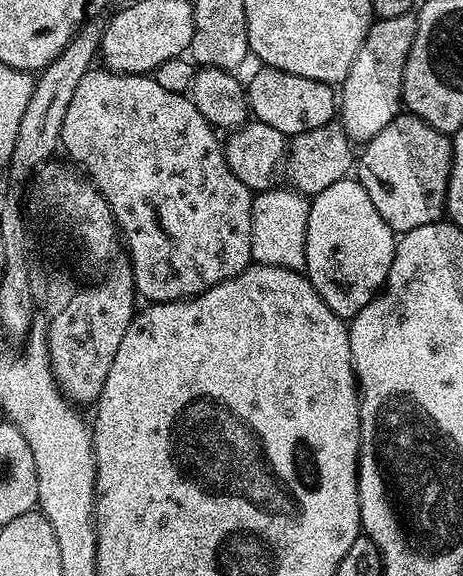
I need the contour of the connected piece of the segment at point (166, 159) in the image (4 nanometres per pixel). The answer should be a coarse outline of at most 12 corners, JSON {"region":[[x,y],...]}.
{"region":[[93,66],[60,142],[137,293],[252,258],[253,193],[185,93]]}

